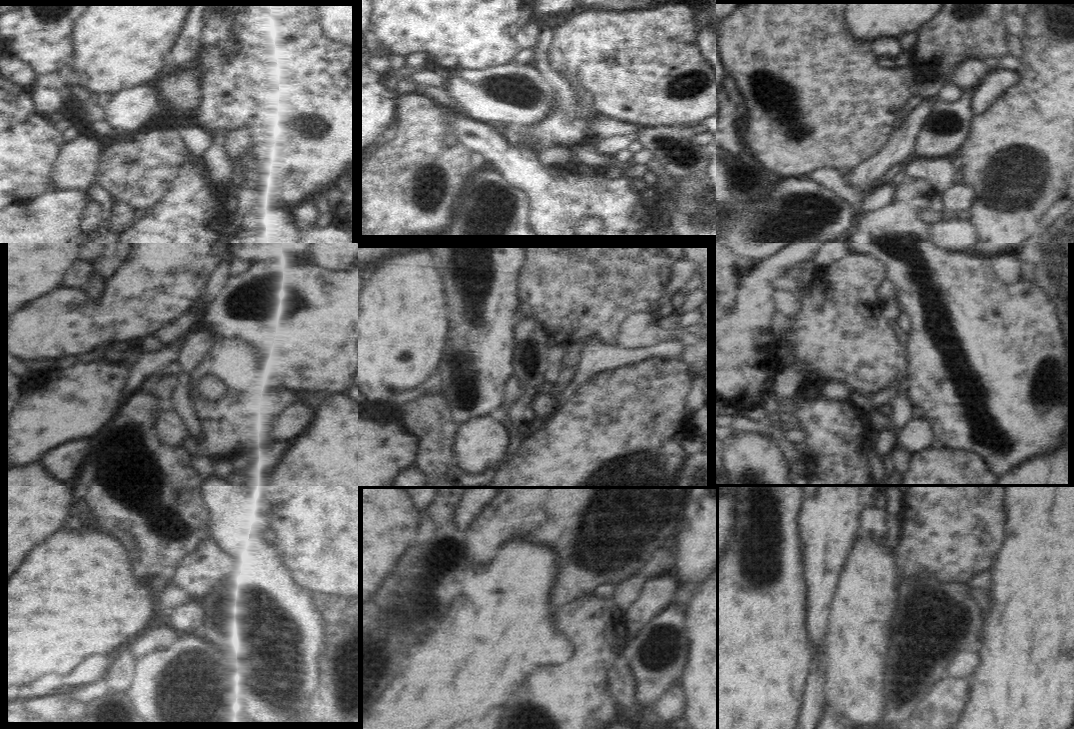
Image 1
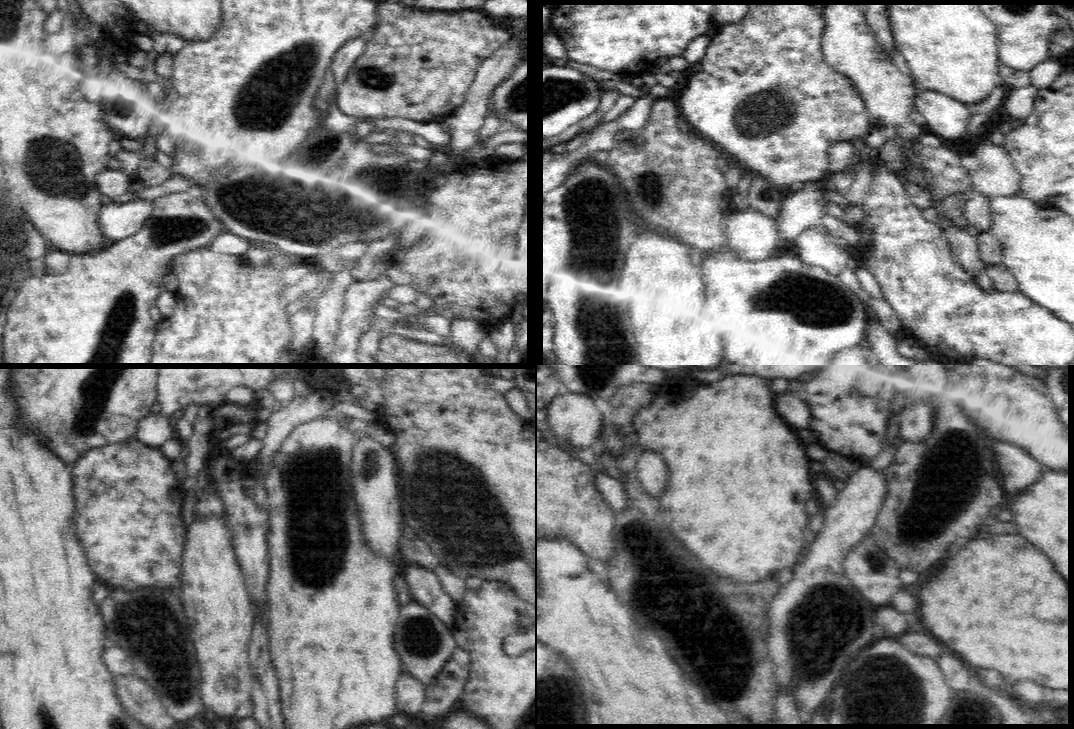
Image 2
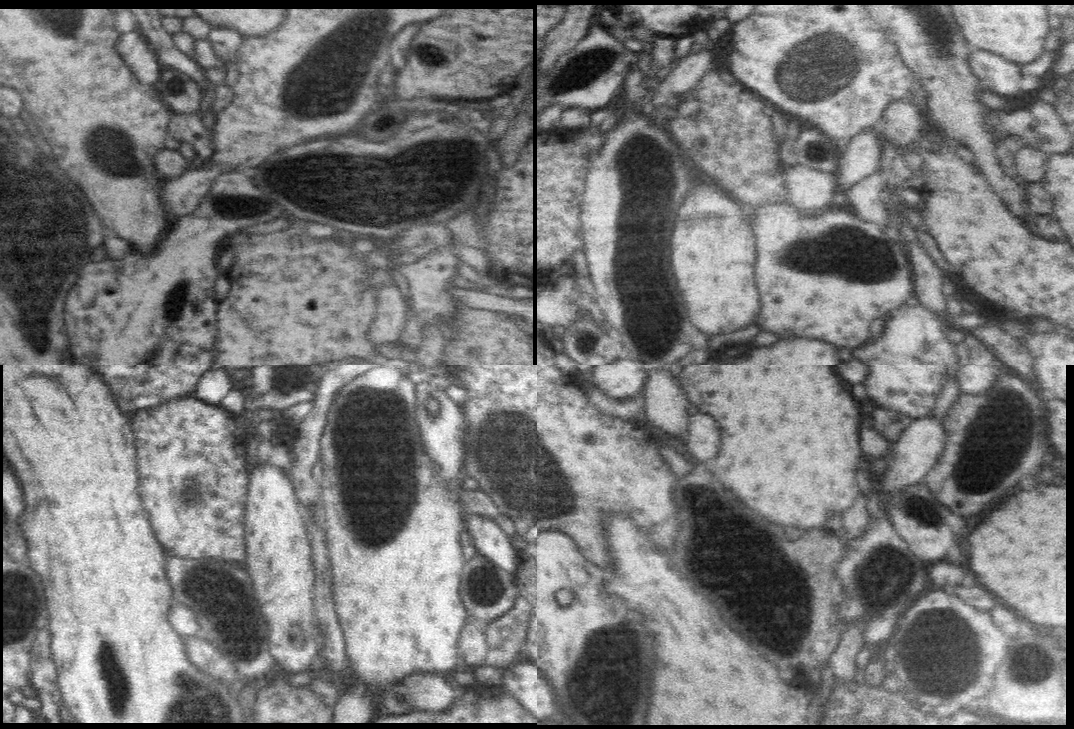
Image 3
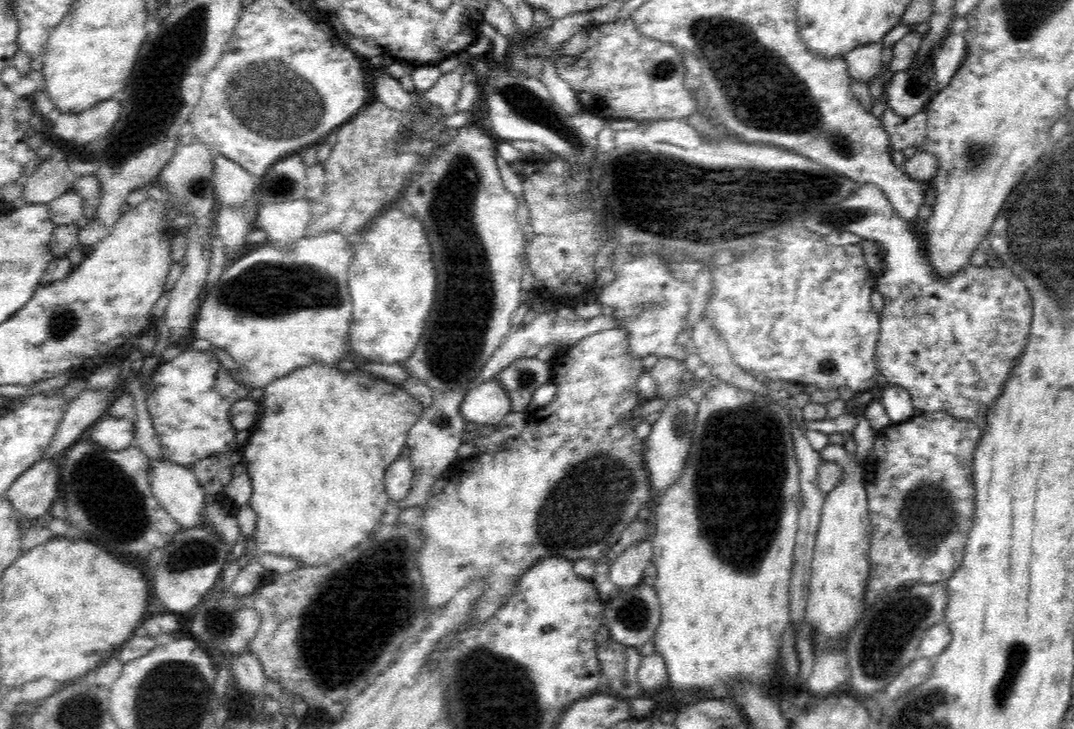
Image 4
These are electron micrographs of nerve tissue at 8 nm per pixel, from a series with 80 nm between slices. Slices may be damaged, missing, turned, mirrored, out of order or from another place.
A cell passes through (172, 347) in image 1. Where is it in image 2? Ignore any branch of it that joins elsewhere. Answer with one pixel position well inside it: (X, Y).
(926, 367)

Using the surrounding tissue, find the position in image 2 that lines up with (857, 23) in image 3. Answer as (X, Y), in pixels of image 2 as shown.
(809, 62)

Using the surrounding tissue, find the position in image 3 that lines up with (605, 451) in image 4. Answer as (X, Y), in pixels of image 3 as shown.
(508, 413)

